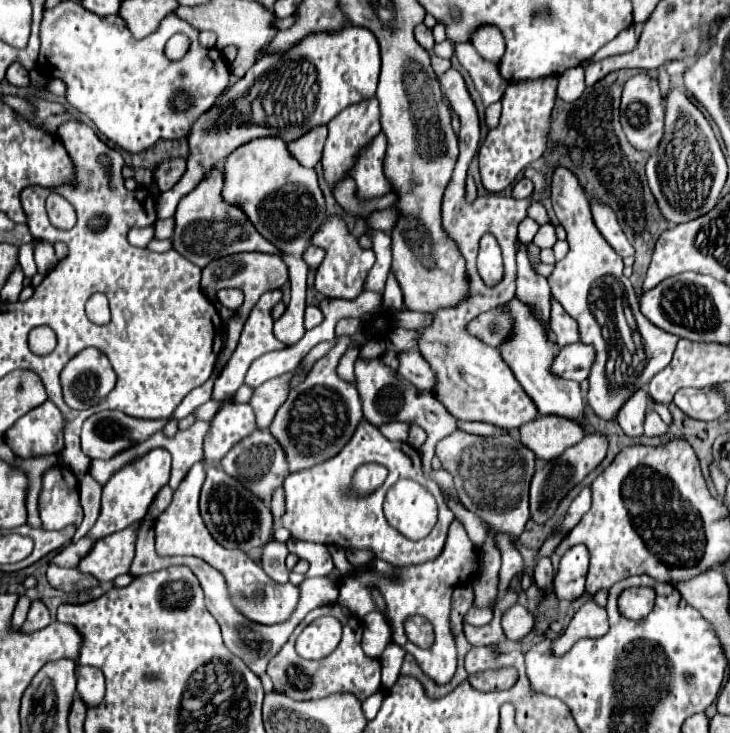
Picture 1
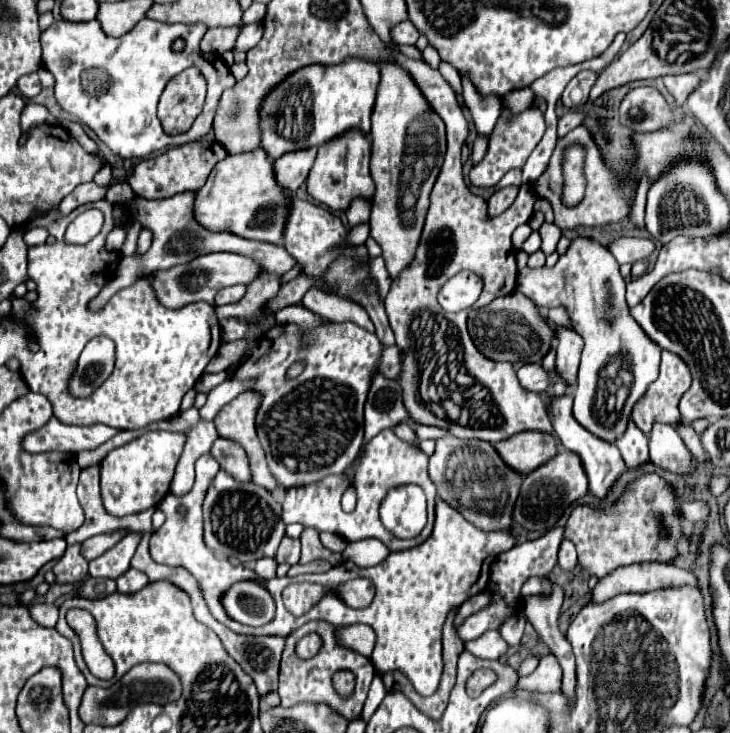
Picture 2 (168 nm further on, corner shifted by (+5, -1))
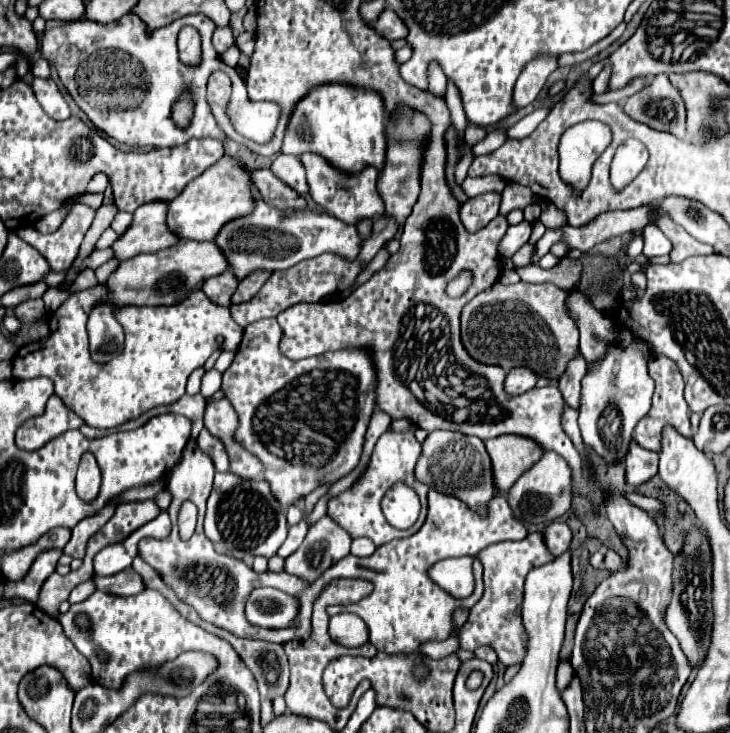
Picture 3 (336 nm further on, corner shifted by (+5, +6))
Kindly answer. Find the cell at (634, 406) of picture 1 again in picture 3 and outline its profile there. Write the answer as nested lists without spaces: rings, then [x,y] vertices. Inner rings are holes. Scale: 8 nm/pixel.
[[[632,441],[626,459],[626,483],[630,487],[640,487],[648,483],[658,473],[658,453],[644,451]]]

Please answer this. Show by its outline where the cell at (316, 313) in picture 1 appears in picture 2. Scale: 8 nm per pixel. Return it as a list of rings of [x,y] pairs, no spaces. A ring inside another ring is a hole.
[[[326,320],[306,332],[300,326],[284,324],[274,326],[256,338],[256,350],[238,366],[236,378],[256,378],[254,390],[264,394],[264,402],[256,416],[256,430],[266,452],[268,468],[284,488],[318,482],[328,474],[340,474],[354,462],[364,440],[362,410],[368,394],[368,378],[374,368],[380,368],[386,378],[398,378],[402,374],[402,354],[396,346],[384,348],[376,334],[366,332],[352,322],[336,324]],[[296,360],[304,360],[306,368],[298,378],[286,380],[286,370]]]

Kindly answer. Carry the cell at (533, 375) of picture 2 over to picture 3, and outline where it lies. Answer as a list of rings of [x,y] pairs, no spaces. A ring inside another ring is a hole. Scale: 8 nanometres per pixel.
[[[516,367],[506,373],[504,391],[508,391],[508,395],[522,395],[530,391],[534,385],[536,385],[536,375],[532,375],[532,371],[528,371],[526,367]]]

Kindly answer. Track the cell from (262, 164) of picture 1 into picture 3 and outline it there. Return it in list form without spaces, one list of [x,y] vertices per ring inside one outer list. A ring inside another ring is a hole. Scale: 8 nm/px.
[[[224,155],[168,203],[166,225],[180,241],[212,241],[216,231],[220,231],[220,225],[224,225],[228,219],[248,215],[248,211],[252,211],[250,173],[242,169],[234,159]]]

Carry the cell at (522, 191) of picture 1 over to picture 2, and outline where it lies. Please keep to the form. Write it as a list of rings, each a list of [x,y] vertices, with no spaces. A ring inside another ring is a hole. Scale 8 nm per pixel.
[[[506,186],[506,188],[496,190],[488,200],[488,214],[490,216],[502,214],[508,206],[512,206],[516,196],[518,196],[518,186]]]

